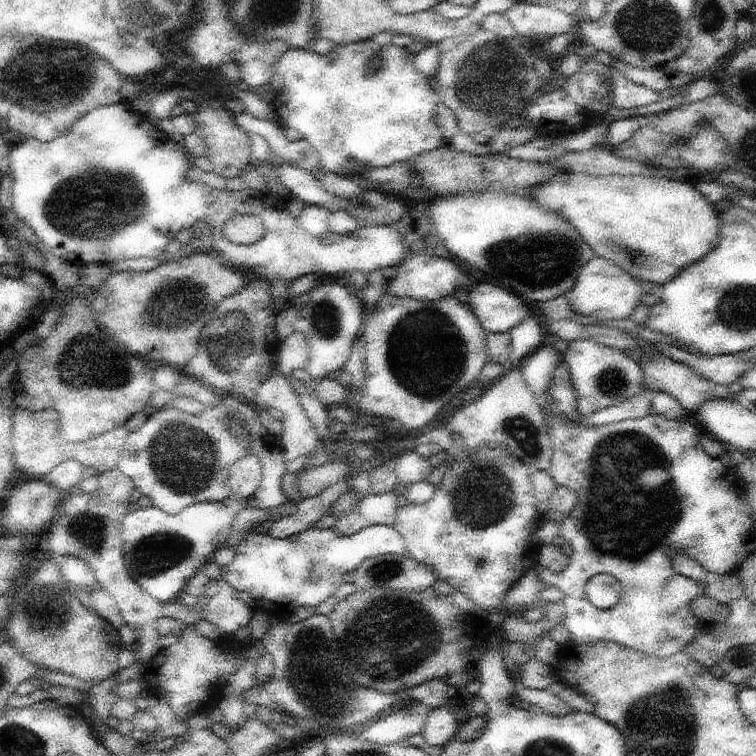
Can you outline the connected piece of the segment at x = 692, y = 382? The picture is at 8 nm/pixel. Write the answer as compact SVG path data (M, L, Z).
M640 339L639 348L643 355L634 360L642 367L643 375L648 381L651 381L651 388L655 391L662 391L681 402L681 405L691 414L698 410L703 402L715 399L736 399L736 394L733 394L725 384L718 384L713 380L702 376L697 370L694 370L690 365L674 360L666 356L662 351L659 351L654 344L647 339Z

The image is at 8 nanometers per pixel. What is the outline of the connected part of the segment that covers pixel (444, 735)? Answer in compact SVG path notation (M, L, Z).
M448 704L431 709L421 733L428 746L446 746L455 738L459 727L452 706Z

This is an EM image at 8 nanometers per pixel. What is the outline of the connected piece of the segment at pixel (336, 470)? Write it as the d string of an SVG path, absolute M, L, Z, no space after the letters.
M328 462L317 467L304 468L297 473L299 489L304 498L313 497L334 483L346 480L349 473L342 462Z

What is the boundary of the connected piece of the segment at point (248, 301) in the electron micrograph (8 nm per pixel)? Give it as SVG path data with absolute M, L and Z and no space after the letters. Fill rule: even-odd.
M260 278L250 280L238 294L225 298L212 310L202 329L198 352L186 371L219 395L238 397L258 410L267 410L258 391L279 364L283 341L275 331L275 315L269 282Z

